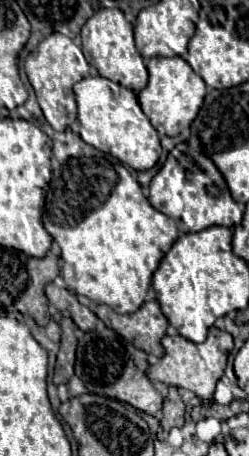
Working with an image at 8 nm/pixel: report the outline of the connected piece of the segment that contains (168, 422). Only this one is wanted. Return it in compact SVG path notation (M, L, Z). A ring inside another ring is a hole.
M170 388L168 396L164 398L164 408L162 408L162 418L160 418L160 426L164 430L170 430L174 426L182 426L184 424L184 402L178 394L178 388Z

